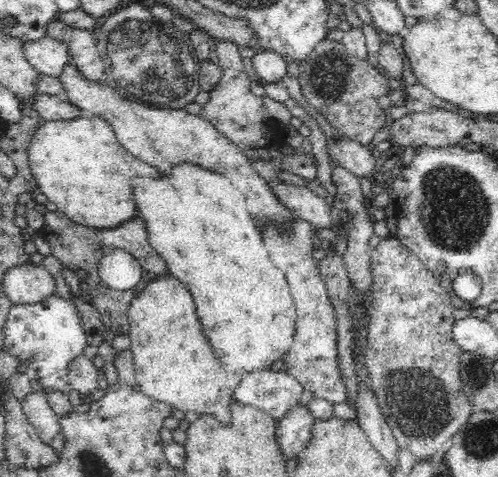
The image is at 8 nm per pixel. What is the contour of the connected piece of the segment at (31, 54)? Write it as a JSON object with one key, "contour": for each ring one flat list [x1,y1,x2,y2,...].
{"contour":[[47,34,40,40,22,43,22,52,26,60,41,75,60,77,63,74,62,68,68,64,68,47,55,38,50,38]]}

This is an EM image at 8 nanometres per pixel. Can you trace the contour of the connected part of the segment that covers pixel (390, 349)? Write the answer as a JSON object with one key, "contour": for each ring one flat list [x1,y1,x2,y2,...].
{"contour":[[386,237,379,240,371,253,373,288,371,292,368,321,368,343,364,361,367,366,368,383,383,416,392,427,395,442,406,448,417,461,429,459,449,447,456,432,467,424,474,414,473,405,463,391,460,360,463,351,454,341,452,328,456,323,451,294,441,286,425,264,399,239]]}

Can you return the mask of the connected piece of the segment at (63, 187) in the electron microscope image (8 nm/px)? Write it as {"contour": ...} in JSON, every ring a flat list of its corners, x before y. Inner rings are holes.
{"contour":[[81,115,74,120,49,121,38,126,31,139,28,146,28,164,40,191,72,222,87,227,110,229,132,220,137,216,133,179,138,176,160,178,160,171,155,166,142,162,118,142,114,129,101,116]]}

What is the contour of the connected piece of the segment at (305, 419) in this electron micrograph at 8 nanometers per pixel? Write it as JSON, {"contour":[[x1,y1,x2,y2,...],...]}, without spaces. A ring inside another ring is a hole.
{"contour":[[299,404,277,422,276,436,284,459,296,458,307,446,312,438,312,426,316,420,307,406]]}

